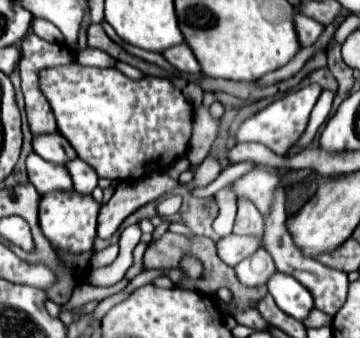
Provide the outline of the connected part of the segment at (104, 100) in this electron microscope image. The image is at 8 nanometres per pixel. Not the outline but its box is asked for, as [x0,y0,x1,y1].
[40,62,192,180]

